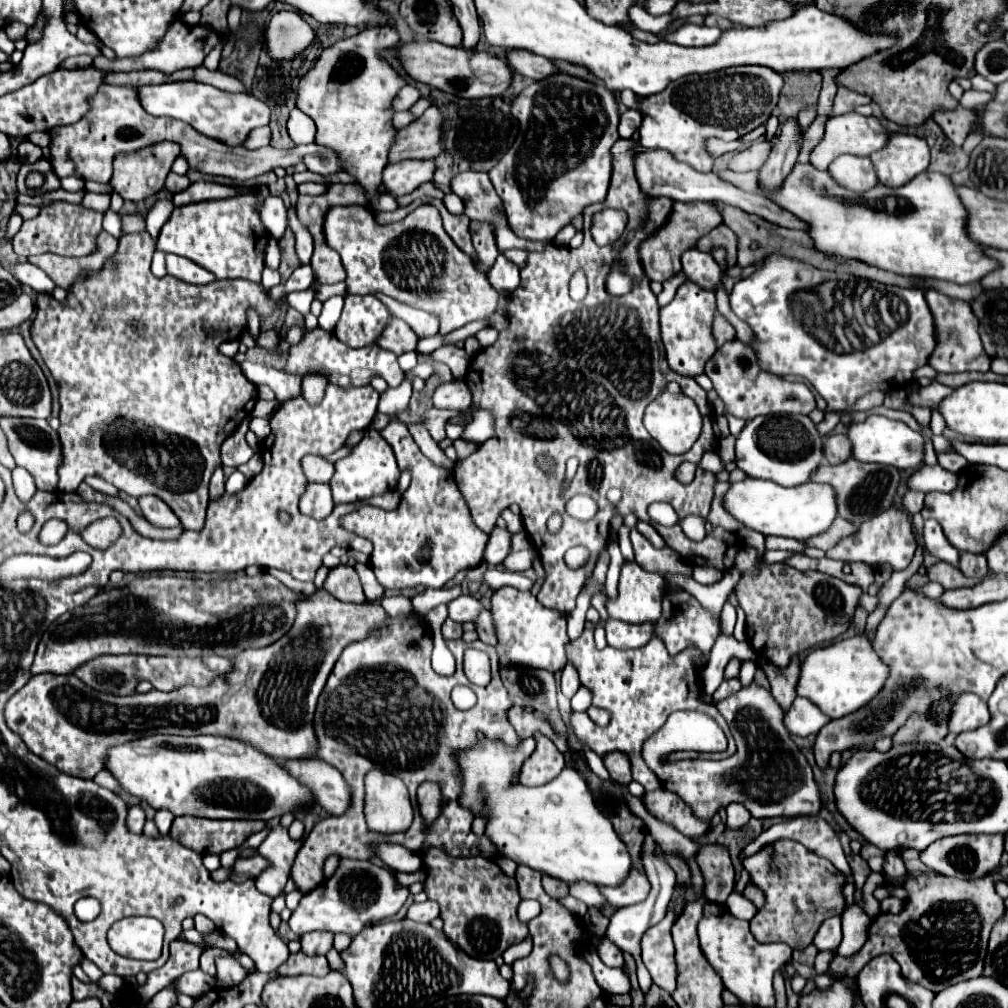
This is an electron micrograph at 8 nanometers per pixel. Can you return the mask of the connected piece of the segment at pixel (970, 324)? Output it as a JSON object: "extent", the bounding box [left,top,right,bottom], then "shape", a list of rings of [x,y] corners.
{"extent":[926,291,990,373],"shape":[[[926,291],[926,301],[932,309],[934,321],[936,321],[936,349],[930,357],[930,367],[934,367],[938,373],[964,373],[964,371],[990,371],[990,357],[986,355],[980,335],[978,335],[978,319],[970,309],[970,303],[962,299],[946,297],[938,291]]]}

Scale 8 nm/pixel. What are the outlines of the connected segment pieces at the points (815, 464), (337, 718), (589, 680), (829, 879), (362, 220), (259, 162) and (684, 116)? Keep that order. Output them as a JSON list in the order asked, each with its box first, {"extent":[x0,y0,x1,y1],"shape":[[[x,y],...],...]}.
[{"extent":[736,415,824,487],"shape":[[[766,415],[746,423],[736,437],[736,465],[754,479],[768,479],[782,487],[810,481],[810,475],[824,463],[824,443],[816,423],[808,415]]]},{"extent":[292,613,522,893],"shape":[[[410,613],[386,617],[382,627],[374,629],[364,639],[350,643],[336,661],[324,693],[318,699],[314,729],[320,743],[318,757],[340,769],[352,787],[352,807],[340,817],[328,817],[316,823],[304,839],[292,865],[292,879],[302,893],[308,893],[322,883],[322,867],[330,855],[338,855],[340,859],[372,857],[370,847],[366,847],[370,841],[370,829],[364,819],[364,777],[372,769],[400,777],[408,787],[414,805],[416,789],[422,781],[436,781],[444,795],[444,813],[426,833],[416,809],[414,823],[402,833],[388,835],[388,841],[400,843],[416,853],[424,853],[428,847],[440,847],[452,857],[480,855],[496,859],[496,847],[492,847],[488,835],[476,837],[472,845],[472,811],[460,807],[460,763],[456,763],[456,751],[476,747],[478,731],[484,733],[486,739],[502,741],[510,747],[518,745],[522,739],[508,721],[512,699],[498,673],[496,649],[490,647],[490,685],[474,685],[478,703],[468,711],[460,711],[450,701],[450,691],[456,685],[472,685],[462,669],[462,655],[472,645],[462,639],[448,639],[446,645],[456,657],[456,673],[452,677],[440,677],[432,671],[432,635],[428,633],[428,623],[418,613]]]},{"extent":[566,629,706,791],"shape":[[[584,629],[576,641],[570,641],[566,653],[580,673],[580,683],[592,693],[592,705],[612,711],[612,723],[606,729],[600,729],[586,712],[571,713],[570,729],[580,747],[594,751],[598,757],[608,755],[608,751],[624,751],[624,755],[630,759],[634,781],[638,781],[646,791],[661,787],[654,771],[642,759],[642,745],[666,723],[670,713],[680,709],[702,711],[702,707],[706,707],[702,701],[700,673],[694,667],[696,653],[686,649],[684,653],[670,657],[658,637],[650,639],[640,649],[618,651],[606,647],[598,651],[594,645],[594,631],[590,629]]]},{"extent":[744,839,842,949],"shape":[[[778,839],[762,847],[752,857],[744,859],[744,869],[750,873],[750,881],[762,889],[766,903],[750,921],[750,931],[760,943],[788,943],[792,949],[806,949],[820,923],[832,915],[842,915],[842,875],[824,857],[808,851],[804,845]]]},{"extent":[324,205,498,333],"shape":[[[362,205],[332,207],[326,215],[324,233],[328,245],[342,257],[350,295],[384,293],[400,303],[430,311],[440,319],[442,333],[460,329],[496,311],[498,291],[488,283],[486,273],[478,271],[452,245],[452,239],[448,239],[442,227],[440,213],[432,205],[422,205],[402,221],[390,225],[378,225],[372,211]]]},{"extent":[50,85,340,183],"shape":[[[102,85],[98,93],[90,101],[92,109],[88,115],[84,115],[74,125],[54,127],[52,129],[52,145],[50,145],[50,161],[52,169],[58,177],[76,175],[82,179],[92,179],[98,183],[108,183],[112,177],[112,161],[116,153],[132,153],[162,141],[172,141],[180,145],[182,157],[186,157],[190,169],[196,169],[206,175],[220,175],[234,179],[238,183],[246,183],[248,179],[256,179],[264,173],[274,171],[276,167],[292,167],[304,163],[308,171],[318,175],[330,175],[334,171],[340,171],[340,161],[336,153],[328,147],[320,147],[316,143],[312,145],[300,145],[292,149],[274,149],[274,147],[262,147],[256,151],[244,149],[244,147],[226,147],[218,141],[212,141],[204,135],[198,135],[190,125],[170,119],[170,117],[152,117],[148,115],[138,99],[138,91],[134,87],[122,87],[122,85]]]},{"extent":[620,65,784,173],"shape":[[[744,65],[706,75],[682,77],[672,81],[662,93],[650,97],[636,97],[632,91],[622,91],[620,101],[628,109],[642,113],[642,125],[638,129],[642,147],[668,149],[678,161],[692,165],[696,171],[708,173],[714,167],[714,159],[706,153],[706,143],[712,137],[734,141],[764,125],[776,107],[782,85],[784,81],[780,73],[760,65]]]}]

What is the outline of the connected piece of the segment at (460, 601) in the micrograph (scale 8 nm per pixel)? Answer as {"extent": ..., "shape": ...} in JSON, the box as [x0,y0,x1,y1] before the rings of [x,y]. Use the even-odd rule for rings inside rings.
{"extent":[448,595,484,623],"shape":[[[460,595],[458,599],[448,603],[448,617],[452,617],[452,620],[459,623],[473,622],[482,613],[482,609],[484,605],[478,597]],[[470,603],[472,603],[472,611],[470,611]]]}

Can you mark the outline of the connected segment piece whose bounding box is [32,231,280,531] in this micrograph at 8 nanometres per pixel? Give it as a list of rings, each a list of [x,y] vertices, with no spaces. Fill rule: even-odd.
[[[146,231],[128,233],[118,243],[118,251],[116,251],[118,271],[116,273],[108,273],[108,271],[102,269],[102,271],[98,271],[98,273],[94,273],[86,279],[80,279],[78,283],[74,283],[68,289],[68,297],[66,297],[64,303],[58,303],[52,295],[44,295],[44,293],[38,295],[38,301],[36,301],[38,313],[32,321],[32,339],[34,339],[34,343],[36,343],[36,347],[42,355],[44,363],[48,365],[52,377],[58,383],[61,406],[58,437],[60,437],[60,445],[62,445],[62,463],[60,463],[60,471],[58,471],[58,475],[60,475],[58,489],[60,491],[76,491],[84,477],[98,475],[104,481],[118,487],[120,491],[126,491],[128,495],[134,495],[134,497],[156,495],[156,497],[160,497],[178,515],[184,529],[202,531],[204,523],[206,523],[206,509],[208,509],[208,481],[210,481],[210,475],[214,473],[214,469],[220,465],[220,445],[226,437],[230,437],[234,433],[234,429],[240,425],[240,421],[254,409],[256,399],[258,399],[256,385],[252,385],[242,375],[242,369],[234,359],[218,353],[218,345],[228,339],[228,331],[232,331],[232,329],[240,329],[240,331],[232,331],[228,341],[242,337],[242,333],[246,331],[242,327],[246,327],[247,309],[252,307],[260,315],[270,315],[280,307],[280,301],[270,299],[268,289],[264,289],[258,283],[246,281],[246,279],[234,279],[234,281],[218,281],[216,279],[216,283],[208,283],[204,287],[188,285],[188,283],[174,279],[170,275],[158,279],[150,271],[152,253],[154,253],[154,241]]]

